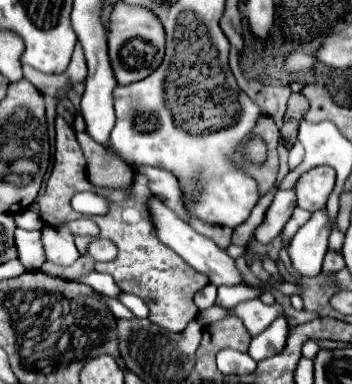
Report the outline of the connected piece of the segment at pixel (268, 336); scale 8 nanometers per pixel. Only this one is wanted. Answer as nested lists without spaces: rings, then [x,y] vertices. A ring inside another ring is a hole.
[[[280,317],[268,329],[264,329],[262,333],[258,333],[258,335],[252,337],[248,355],[254,361],[262,361],[266,357],[276,355],[280,349],[284,349],[286,335],[288,335],[288,321],[284,317]]]

